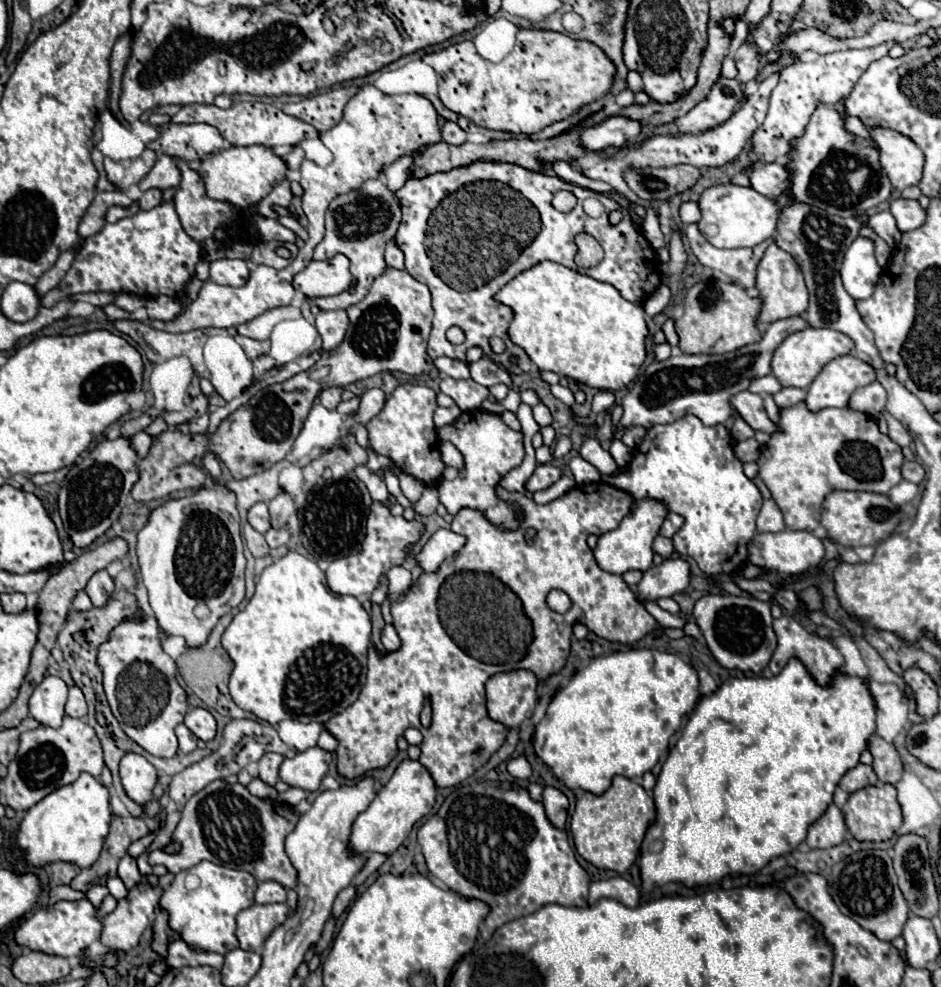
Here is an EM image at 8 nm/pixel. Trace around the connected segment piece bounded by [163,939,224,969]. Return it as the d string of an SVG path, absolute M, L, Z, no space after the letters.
M182 939L172 941L168 947L168 957L163 959L168 967L198 967L199 965L210 965L220 969L224 963L224 957L220 953L212 951L194 951L188 943Z

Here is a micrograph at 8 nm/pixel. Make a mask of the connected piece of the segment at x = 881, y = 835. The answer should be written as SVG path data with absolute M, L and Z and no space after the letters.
M874 785L874 787L864 787L856 793L852 793L842 807L846 827L858 841L888 841L894 837L896 829L902 825L902 811L896 801L896 789L894 785Z

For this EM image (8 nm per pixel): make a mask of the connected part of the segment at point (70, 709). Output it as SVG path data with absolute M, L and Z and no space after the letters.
M70 687L70 693L68 693L68 701L66 701L66 715L70 717L86 717L88 713L88 707L86 707L86 699L84 699L84 693L80 691L80 687Z

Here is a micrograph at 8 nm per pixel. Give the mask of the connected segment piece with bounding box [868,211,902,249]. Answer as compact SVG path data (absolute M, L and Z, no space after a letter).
M882 211L882 213L876 213L876 215L872 215L870 217L870 221L868 221L868 225L894 249L896 247L896 243L900 241L900 231L898 231L898 227L896 227L896 221L894 221L894 217L890 215L890 211Z

